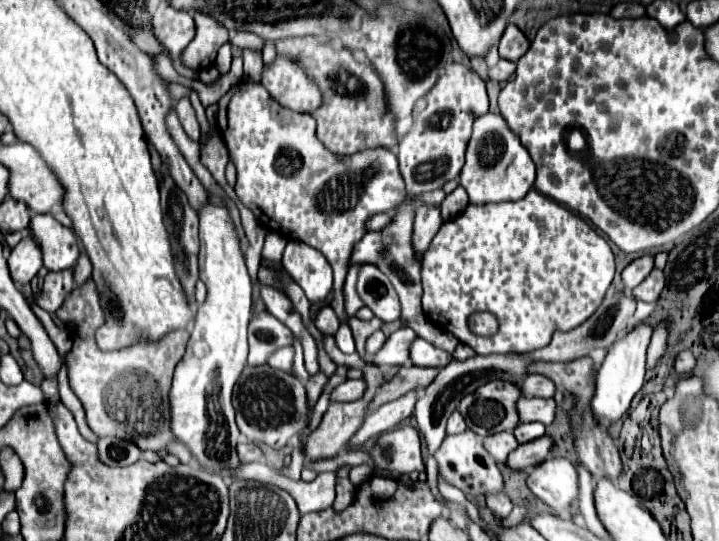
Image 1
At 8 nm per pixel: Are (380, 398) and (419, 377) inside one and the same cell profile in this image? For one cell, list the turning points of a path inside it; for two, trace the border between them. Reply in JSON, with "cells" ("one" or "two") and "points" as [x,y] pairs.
{"cells":"one","points":[[401,389]]}

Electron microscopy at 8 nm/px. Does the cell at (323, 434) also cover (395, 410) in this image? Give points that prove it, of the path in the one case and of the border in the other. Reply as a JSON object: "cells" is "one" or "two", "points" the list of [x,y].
{"cells":"two","points":[[362,423],[362,421],[364,421],[366,413]]}

